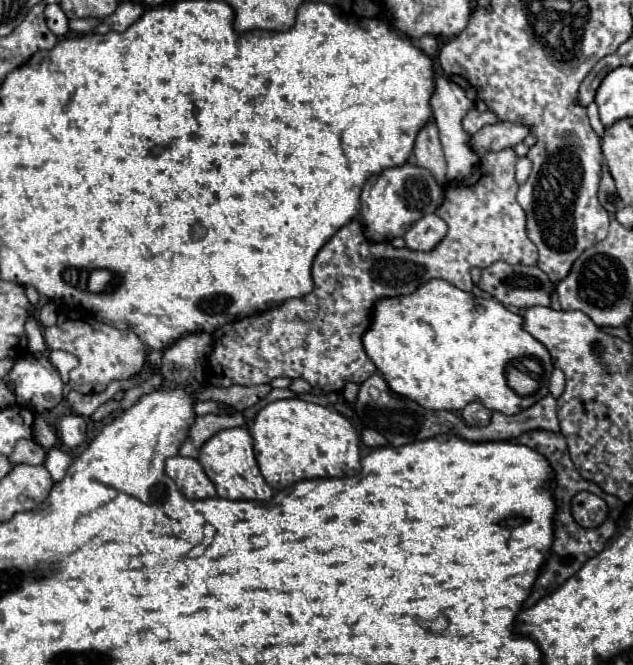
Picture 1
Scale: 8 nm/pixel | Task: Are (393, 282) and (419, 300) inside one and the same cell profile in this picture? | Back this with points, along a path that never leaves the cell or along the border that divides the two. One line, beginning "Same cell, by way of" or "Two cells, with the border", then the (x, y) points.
Two cells, with the border (371, 315), (372, 307), (376, 301), (386, 297), (394, 298), (413, 293), (422, 283), (429, 280), (443, 279), (457, 287)

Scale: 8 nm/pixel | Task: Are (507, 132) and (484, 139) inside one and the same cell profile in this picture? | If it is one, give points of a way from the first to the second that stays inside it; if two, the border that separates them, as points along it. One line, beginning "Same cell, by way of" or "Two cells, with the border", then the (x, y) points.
Same cell, by way of (496, 132)

